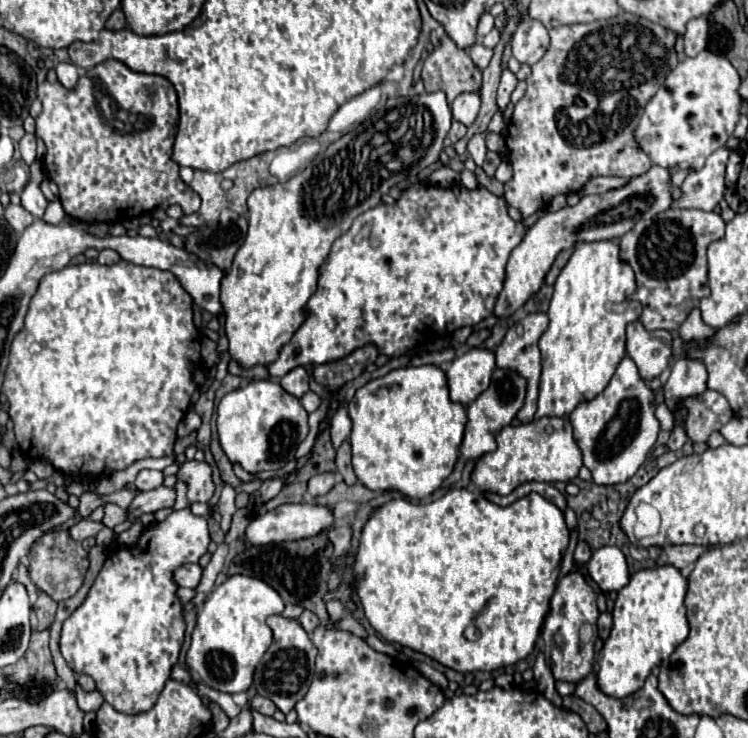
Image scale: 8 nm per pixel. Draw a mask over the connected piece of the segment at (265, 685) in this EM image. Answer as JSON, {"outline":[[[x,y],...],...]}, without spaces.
{"outline":[[[274,614],[268,618],[268,626],[274,632],[274,642],[262,656],[256,672],[254,672],[254,686],[260,696],[270,698],[284,714],[288,714],[294,704],[308,692],[310,682],[314,678],[314,658],[316,658],[316,646],[300,626],[300,622],[292,618],[284,618],[280,614]]]}

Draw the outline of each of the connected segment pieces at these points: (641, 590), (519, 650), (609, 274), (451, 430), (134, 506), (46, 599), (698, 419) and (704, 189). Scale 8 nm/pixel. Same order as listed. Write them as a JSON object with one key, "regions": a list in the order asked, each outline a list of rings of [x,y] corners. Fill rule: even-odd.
{"regions":[[[[658,566],[640,570],[618,592],[612,616],[614,624],[610,636],[604,642],[604,654],[598,654],[598,686],[612,698],[626,698],[644,686],[650,670],[660,666],[678,644],[688,636],[686,620],[686,596],[688,580],[674,566]]],[[[452,488],[452,490],[444,492],[444,496],[432,500],[432,502],[426,502],[426,504],[412,504],[406,498],[388,500],[386,504],[382,504],[380,508],[370,512],[370,516],[362,528],[356,562],[354,562],[356,594],[362,602],[366,620],[386,642],[394,642],[394,644],[412,648],[416,652],[422,652],[422,654],[434,658],[436,662],[440,662],[452,670],[458,670],[458,672],[476,672],[476,670],[492,672],[492,670],[504,668],[508,664],[514,664],[514,662],[526,658],[534,650],[534,644],[540,636],[542,622],[544,622],[546,614],[550,612],[550,598],[552,598],[552,592],[554,592],[558,576],[560,576],[560,562],[568,548],[568,540],[570,540],[570,532],[566,528],[564,514],[552,502],[548,502],[546,498],[542,498],[536,492],[530,492],[528,496],[516,500],[504,508],[488,502],[484,496],[478,496],[466,488],[460,488],[460,490]],[[468,626],[474,626],[480,632],[480,636],[476,640],[464,638],[464,630]]],[[[612,240],[600,242],[576,242],[574,252],[568,264],[562,268],[554,282],[554,294],[548,308],[550,324],[542,334],[538,348],[542,354],[542,378],[540,378],[540,396],[538,410],[534,420],[542,416],[566,416],[582,400],[590,400],[600,394],[610,382],[618,362],[626,354],[626,324],[634,322],[642,314],[642,304],[630,300],[626,308],[620,308],[636,292],[636,278],[628,262],[620,258],[620,246]]],[[[408,366],[408,368],[398,368],[398,370],[392,370],[388,372],[386,376],[382,378],[376,378],[376,380],[370,380],[368,384],[364,384],[362,388],[356,390],[356,396],[352,398],[352,402],[348,404],[348,412],[350,412],[350,418],[352,418],[352,434],[350,434],[351,445],[351,464],[356,470],[356,476],[358,480],[370,488],[370,490],[398,490],[402,492],[406,498],[410,500],[426,500],[428,496],[432,496],[440,486],[442,482],[452,474],[454,470],[454,464],[458,460],[458,448],[460,448],[460,442],[462,442],[462,436],[464,436],[464,426],[466,426],[466,408],[458,402],[452,402],[450,396],[448,396],[448,386],[446,386],[446,374],[440,366]]],[[[166,486],[148,490],[148,492],[138,492],[136,498],[130,502],[130,506],[126,510],[126,516],[128,518],[132,518],[132,516],[140,518],[142,514],[156,512],[160,508],[172,508],[174,498],[176,498],[174,488],[166,488]]],[[[38,592],[38,600],[34,602],[34,612],[38,616],[38,630],[50,628],[50,624],[54,622],[54,614],[56,614],[58,602],[52,600],[48,594]]],[[[706,390],[698,398],[684,400],[684,406],[688,408],[684,426],[692,442],[706,442],[714,430],[720,430],[732,418],[726,398],[714,390]]],[[[718,148],[702,170],[692,170],[680,186],[680,198],[676,200],[678,208],[698,208],[698,210],[714,210],[724,198],[724,170],[730,150]]]]}

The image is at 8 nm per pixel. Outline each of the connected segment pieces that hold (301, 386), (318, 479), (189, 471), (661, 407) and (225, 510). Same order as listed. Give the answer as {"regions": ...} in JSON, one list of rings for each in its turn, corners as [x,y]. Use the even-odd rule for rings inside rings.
{"regions":[[[[298,366],[298,368],[290,370],[286,376],[282,376],[280,384],[288,394],[300,398],[304,392],[308,392],[308,380],[310,380],[310,376],[308,376],[306,368]]],[[[334,472],[334,474],[316,474],[316,476],[310,478],[310,482],[308,482],[308,492],[310,492],[312,496],[328,494],[328,492],[334,488],[336,482],[338,482],[338,474],[336,474],[336,472]]],[[[188,460],[180,464],[176,472],[176,480],[184,480],[188,486],[188,502],[208,502],[214,494],[214,480],[212,480],[212,466],[206,462],[196,462]]],[[[658,404],[658,406],[656,406],[654,416],[658,418],[660,428],[662,428],[662,430],[666,430],[666,432],[670,432],[670,430],[674,428],[674,424],[676,424],[676,420],[674,420],[674,412],[672,412],[672,410],[668,410],[668,408],[666,408],[666,404]]],[[[226,484],[221,492],[217,504],[218,512],[221,515],[220,527],[225,534],[229,531],[232,517],[237,510],[235,505],[235,497],[235,489],[231,485]]]]}

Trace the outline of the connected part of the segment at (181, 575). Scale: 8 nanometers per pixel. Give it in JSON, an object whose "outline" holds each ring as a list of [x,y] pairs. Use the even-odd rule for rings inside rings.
{"outline":[[[186,564],[174,572],[174,584],[196,588],[196,584],[200,582],[200,576],[202,576],[202,568],[198,564]]]}

